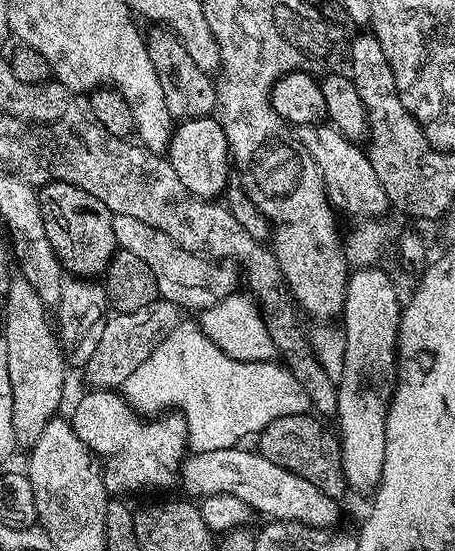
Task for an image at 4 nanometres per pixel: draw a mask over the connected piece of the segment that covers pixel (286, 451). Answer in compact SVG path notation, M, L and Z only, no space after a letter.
M312 413L278 417L278 421L270 421L270 429L263 430L268 435L266 437L268 451L274 451L274 447L276 447L274 465L282 465L282 469L292 471L298 477L306 477L306 481L318 485L318 489L322 489L322 493L326 493L326 497L340 501L343 500L344 491L349 490L342 469L340 440L333 432L331 435L319 421L321 422Z

